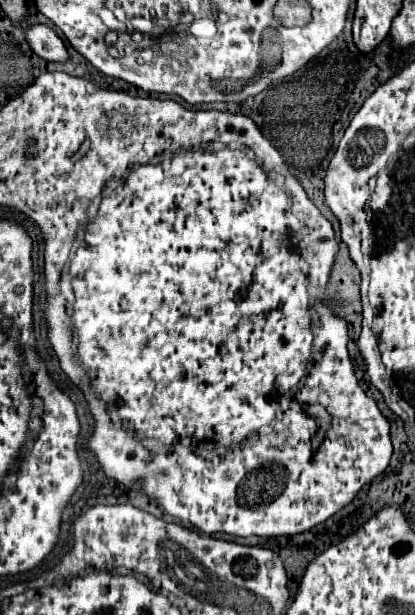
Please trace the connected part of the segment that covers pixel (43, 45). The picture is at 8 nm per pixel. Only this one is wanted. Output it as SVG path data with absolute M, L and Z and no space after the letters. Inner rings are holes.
M36 24L26 28L26 38L30 48L48 62L66 62L70 60L70 54L64 46L64 42L56 36L56 32L44 24Z

